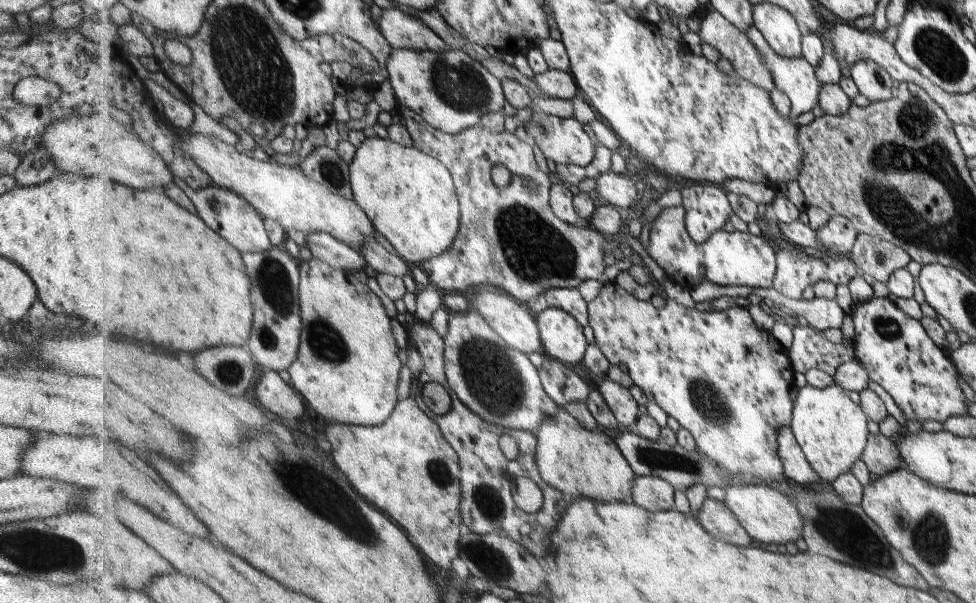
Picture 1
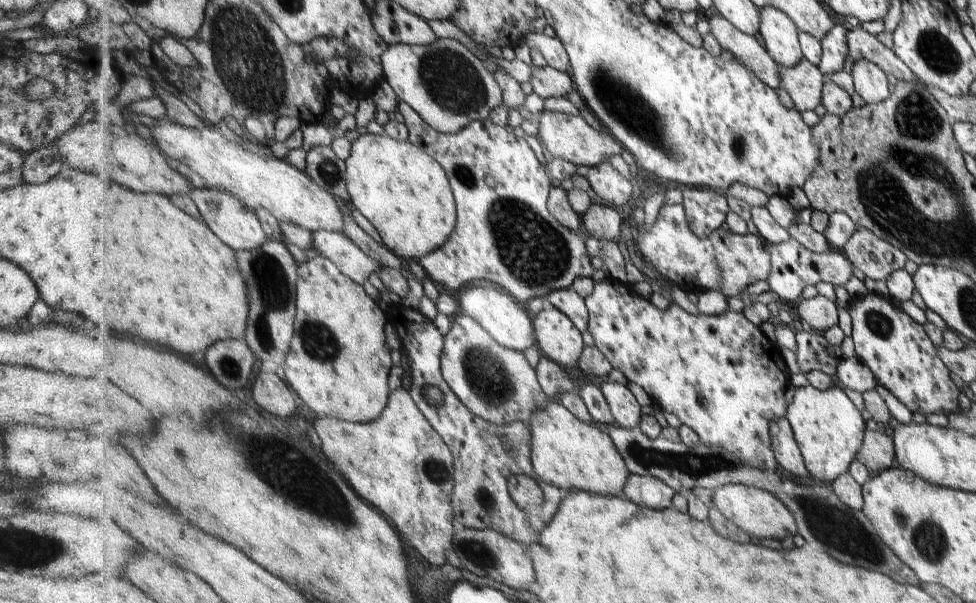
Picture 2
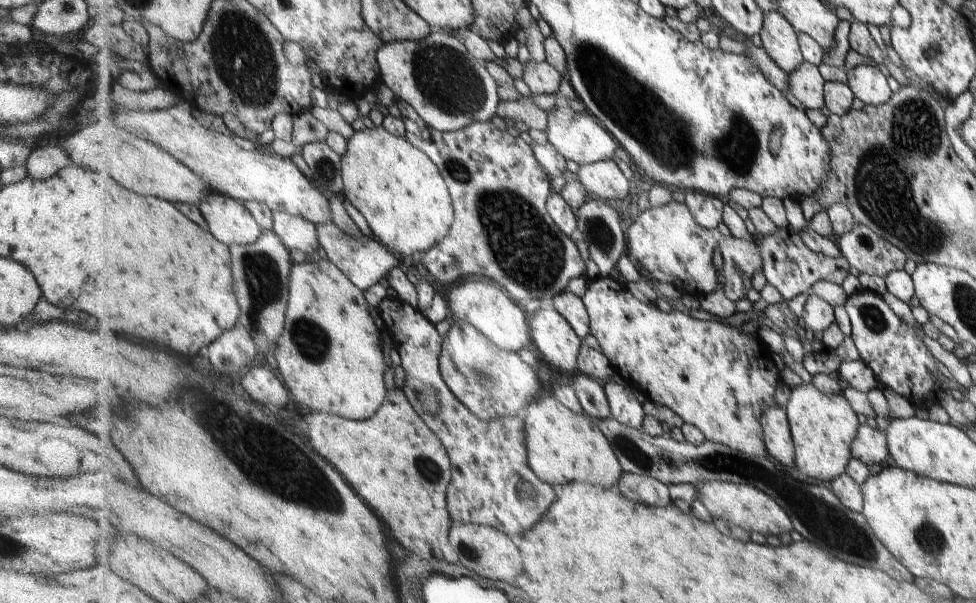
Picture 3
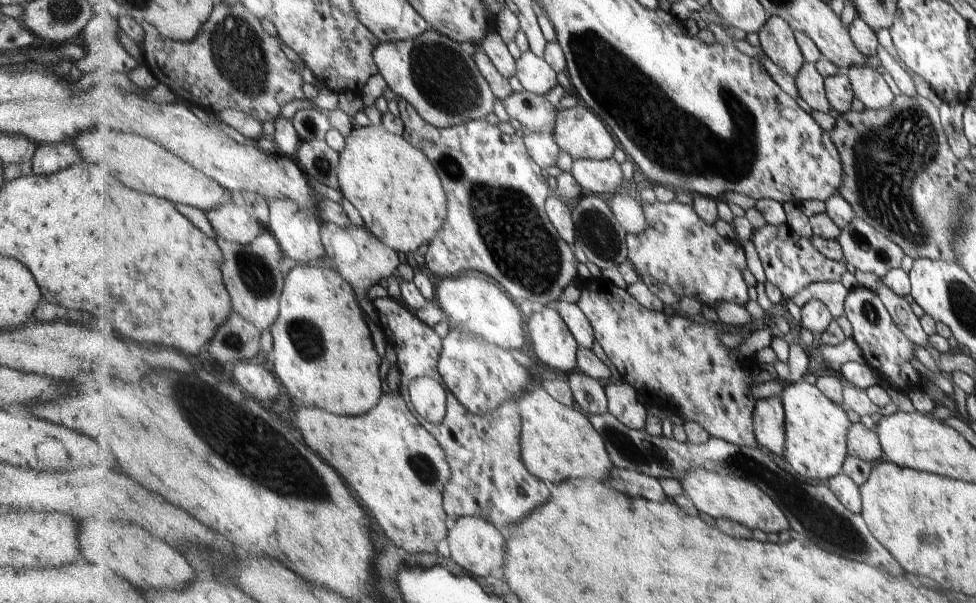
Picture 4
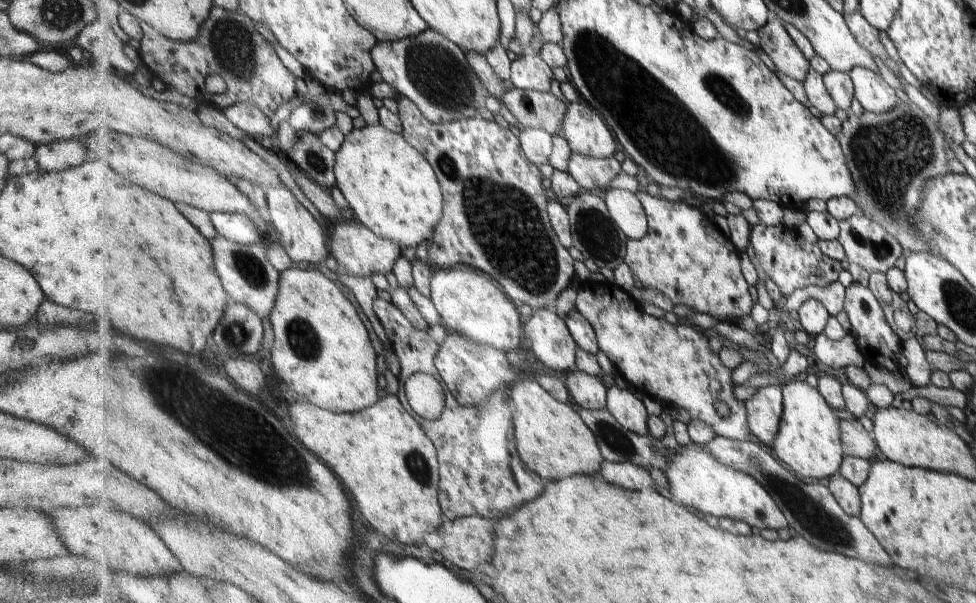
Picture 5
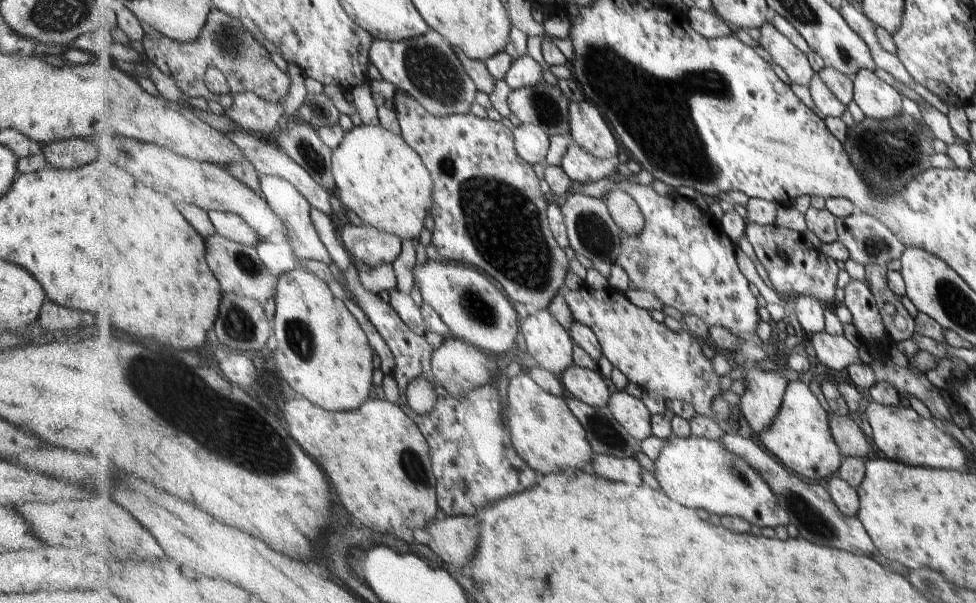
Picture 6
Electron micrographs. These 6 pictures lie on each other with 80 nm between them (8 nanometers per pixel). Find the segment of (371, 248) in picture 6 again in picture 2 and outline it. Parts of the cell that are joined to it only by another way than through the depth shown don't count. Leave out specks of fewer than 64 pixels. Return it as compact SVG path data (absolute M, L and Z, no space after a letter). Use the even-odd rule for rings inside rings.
M318 230L314 233L312 248L322 258L336 264L343 274L350 276L355 282L363 284L371 274L383 267L370 258L347 235Z

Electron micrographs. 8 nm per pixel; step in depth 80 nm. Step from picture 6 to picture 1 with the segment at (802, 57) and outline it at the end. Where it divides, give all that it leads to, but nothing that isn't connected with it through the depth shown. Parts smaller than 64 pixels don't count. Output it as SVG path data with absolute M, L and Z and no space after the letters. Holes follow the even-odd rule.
M769 3L754 4L754 25L777 54L789 58L802 56L804 28L790 10Z

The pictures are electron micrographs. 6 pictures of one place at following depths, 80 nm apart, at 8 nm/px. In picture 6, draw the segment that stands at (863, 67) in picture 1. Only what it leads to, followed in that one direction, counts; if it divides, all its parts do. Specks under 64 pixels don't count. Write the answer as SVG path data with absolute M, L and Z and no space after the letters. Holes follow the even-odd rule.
M858 70L852 77L854 82L854 102L867 117L890 119L903 112L901 94L881 80L875 71Z

